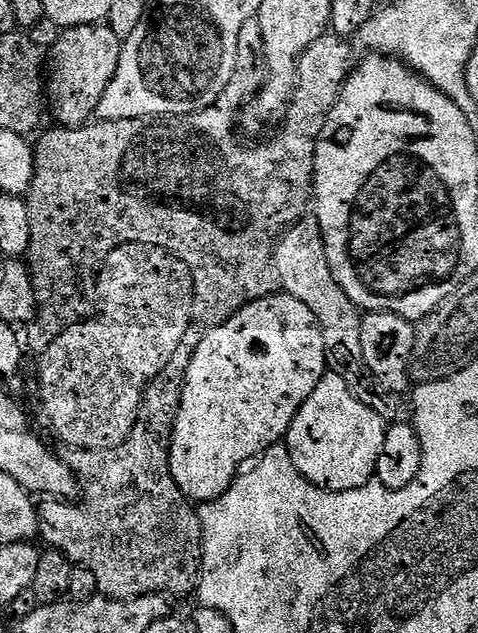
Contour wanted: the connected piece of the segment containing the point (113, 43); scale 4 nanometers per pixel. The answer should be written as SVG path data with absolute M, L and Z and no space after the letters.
M82 24L72 28L64 28L58 33L51 53L45 56L45 100L49 112L55 115L54 123L65 128L81 128L95 116L101 98L105 98L105 90L109 90L109 82L113 82L113 74L117 74L117 66L121 62L123 40L112 30L110 24Z

